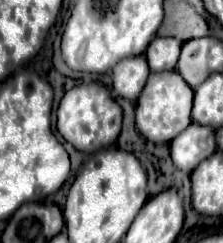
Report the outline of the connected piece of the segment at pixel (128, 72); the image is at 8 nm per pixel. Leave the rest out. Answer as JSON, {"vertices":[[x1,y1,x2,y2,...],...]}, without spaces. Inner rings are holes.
{"vertices":[[129,57,127,61,121,61,113,69,113,93,135,103,147,83,149,73,151,71,145,57]]}

